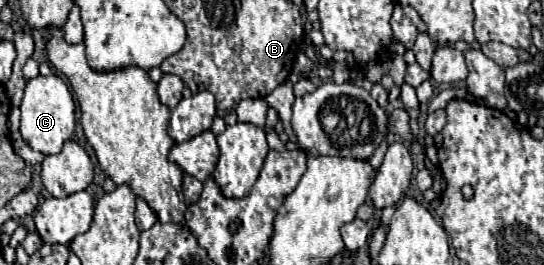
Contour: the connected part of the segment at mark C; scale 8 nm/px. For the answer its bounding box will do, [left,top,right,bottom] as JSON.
[19,76,75,154]

